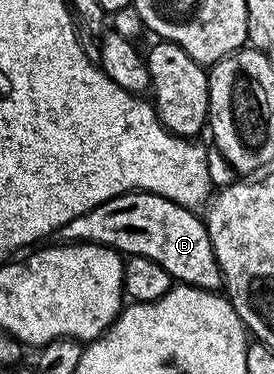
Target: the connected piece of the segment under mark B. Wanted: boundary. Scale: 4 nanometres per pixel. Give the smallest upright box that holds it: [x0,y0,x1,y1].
[55,190,222,290]

